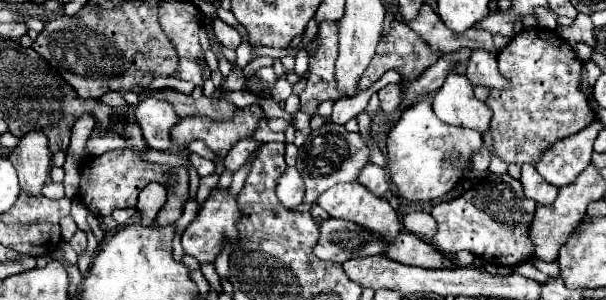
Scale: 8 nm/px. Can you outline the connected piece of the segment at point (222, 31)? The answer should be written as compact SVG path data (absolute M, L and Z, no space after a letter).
M213 19L213 31L215 31L215 37L219 39L221 45L225 45L229 49L237 49L239 47L241 33L237 29L233 29L231 25L223 23L221 19Z

